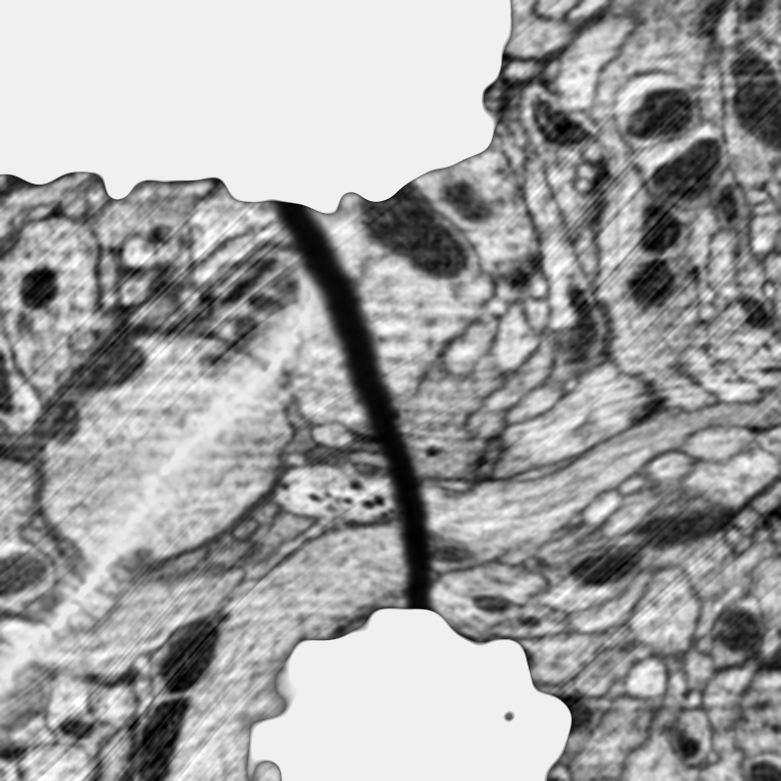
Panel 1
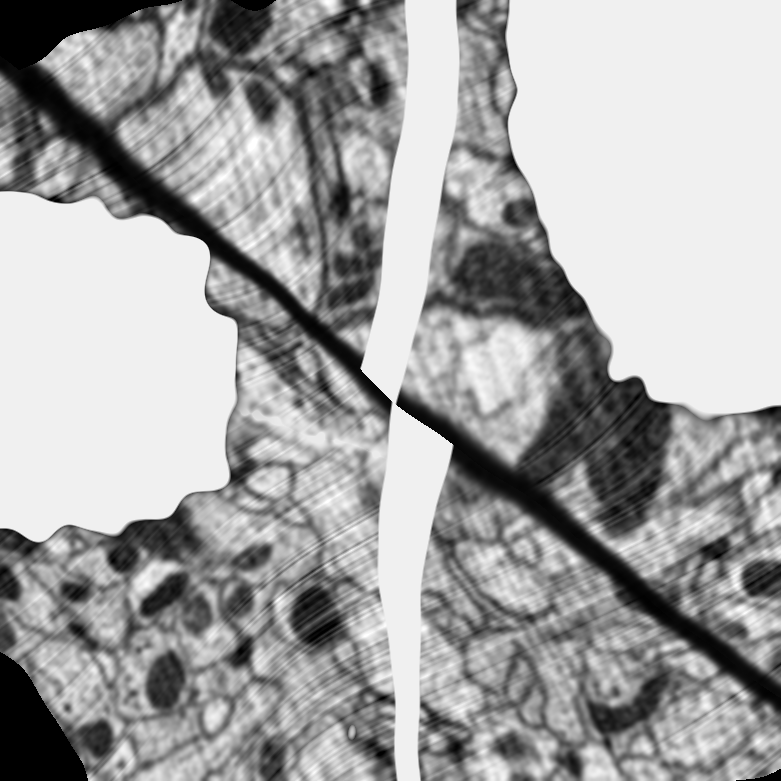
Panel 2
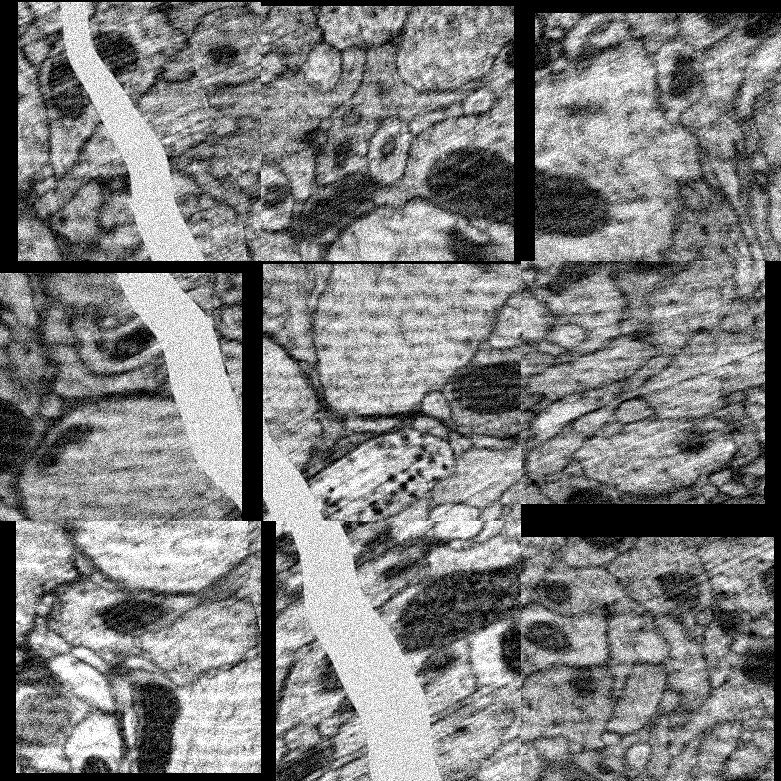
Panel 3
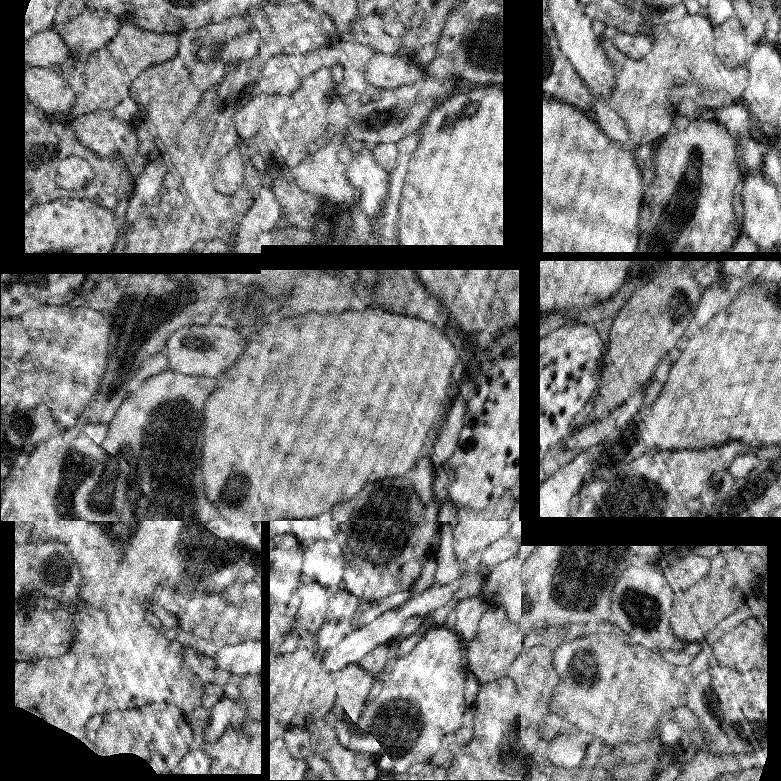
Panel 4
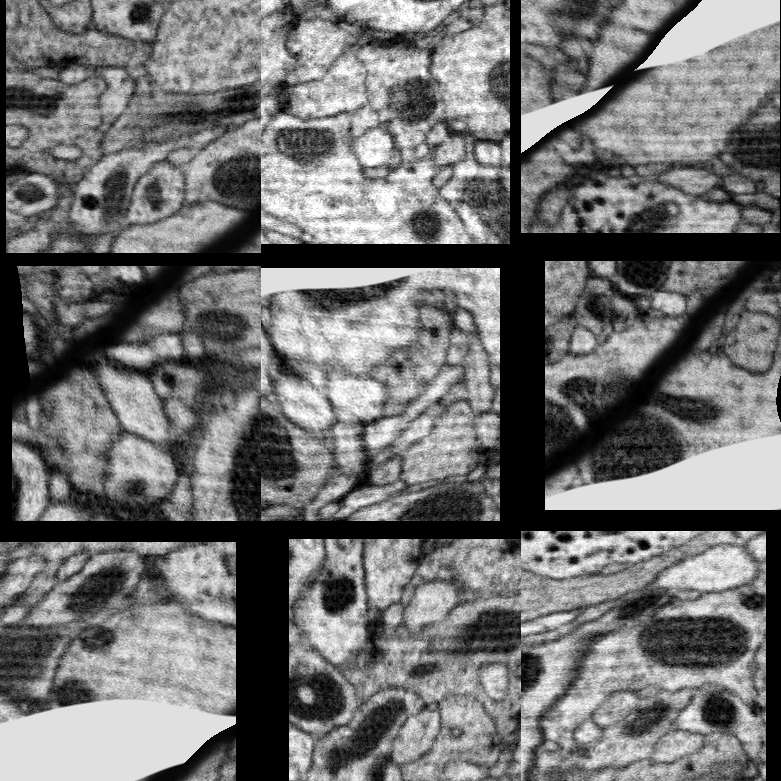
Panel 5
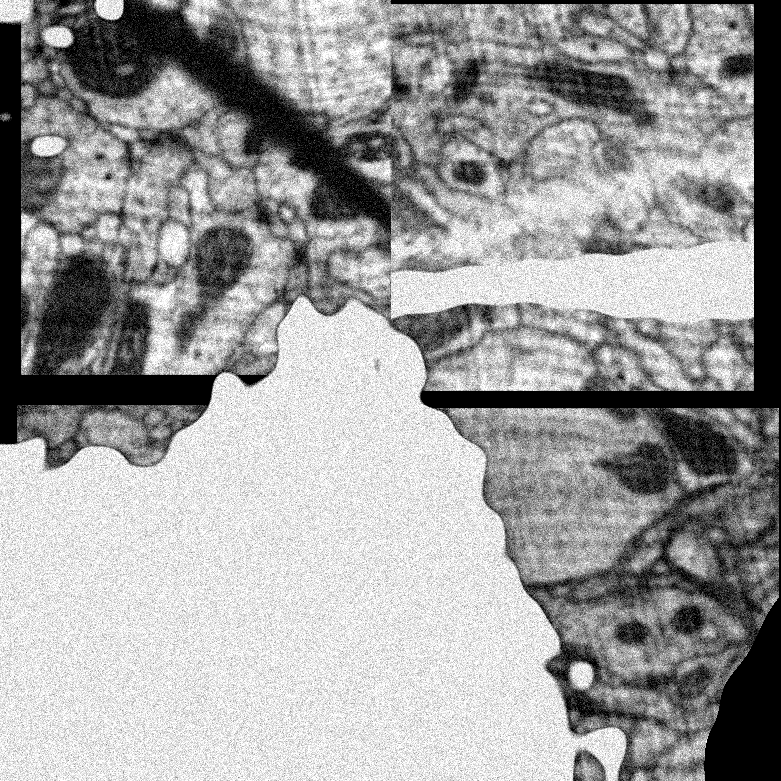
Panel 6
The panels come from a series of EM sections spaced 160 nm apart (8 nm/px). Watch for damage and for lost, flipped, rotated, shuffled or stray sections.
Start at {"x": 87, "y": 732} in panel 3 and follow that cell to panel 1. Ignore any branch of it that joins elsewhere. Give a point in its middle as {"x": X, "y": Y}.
{"x": 68, "y": 713}

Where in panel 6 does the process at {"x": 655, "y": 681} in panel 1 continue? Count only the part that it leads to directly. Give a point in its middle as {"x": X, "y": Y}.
{"x": 173, "y": 245}

